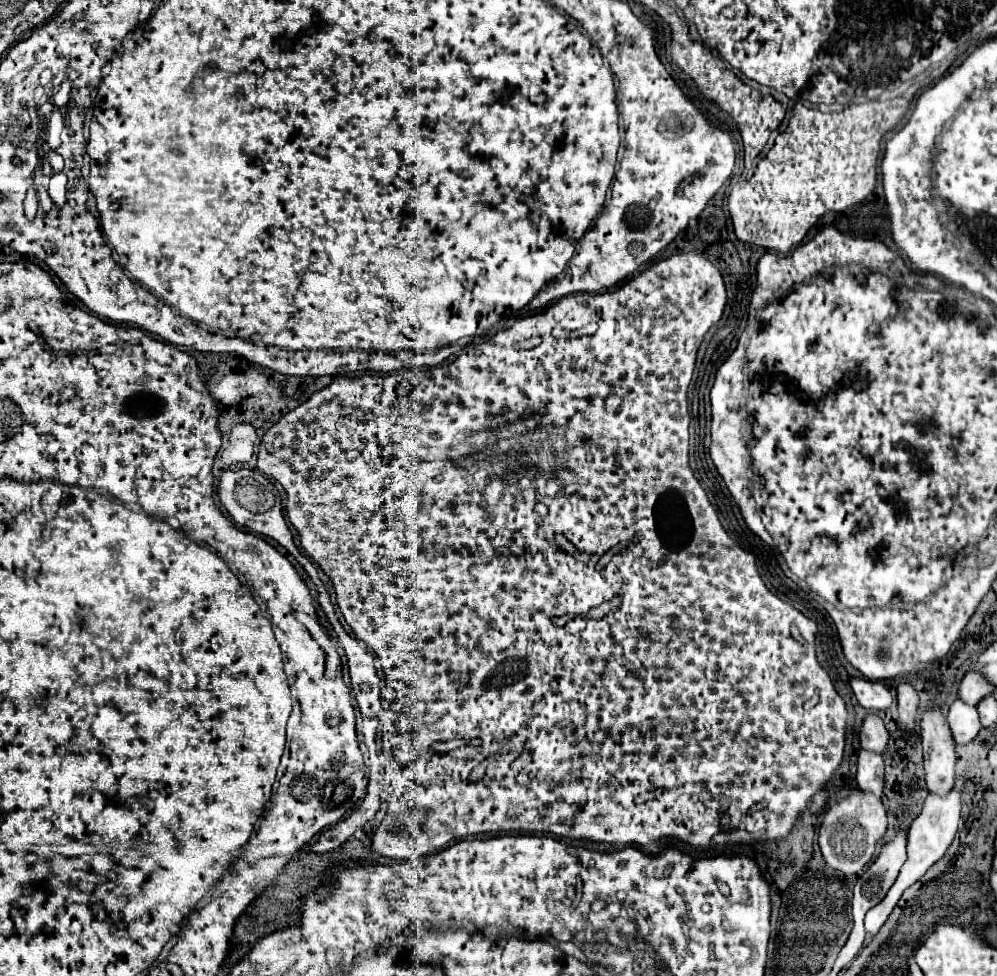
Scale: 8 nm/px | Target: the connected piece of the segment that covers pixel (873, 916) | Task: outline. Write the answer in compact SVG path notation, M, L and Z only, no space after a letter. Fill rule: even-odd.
M955 787L947 797L939 797L939 795L933 795L929 793L929 797L925 799L925 805L923 805L923 811L921 815L911 823L909 827L909 839L907 839L907 861L905 865L901 867L901 873L897 877L897 881L893 883L893 887L889 889L887 897L873 909L867 911L865 915L865 929L867 933L871 935L877 935L877 931L883 927L883 923L887 921L887 917L891 915L891 911L895 909L897 901L901 899L903 891L907 887L911 887L915 881L919 881L927 869L931 865L935 865L943 855L945 851L949 849L955 833L957 833L957 825L959 825L959 811L961 811L961 791L963 787Z

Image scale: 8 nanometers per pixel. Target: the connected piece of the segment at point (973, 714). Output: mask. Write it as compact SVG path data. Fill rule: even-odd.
M957 699L949 709L949 727L953 733L955 743L969 743L973 741L981 731L981 719L975 705L967 705L963 699Z

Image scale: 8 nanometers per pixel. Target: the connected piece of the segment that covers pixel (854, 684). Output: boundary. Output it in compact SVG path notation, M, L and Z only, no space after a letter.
M851 679L851 689L861 707L873 713L887 711L893 703L893 693L883 683L873 683L865 679Z

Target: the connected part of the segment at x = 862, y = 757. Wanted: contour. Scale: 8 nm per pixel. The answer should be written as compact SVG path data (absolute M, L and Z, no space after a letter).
M861 749L857 759L857 783L861 791L873 793L875 797L883 797L885 787L885 763L883 757L871 751Z

